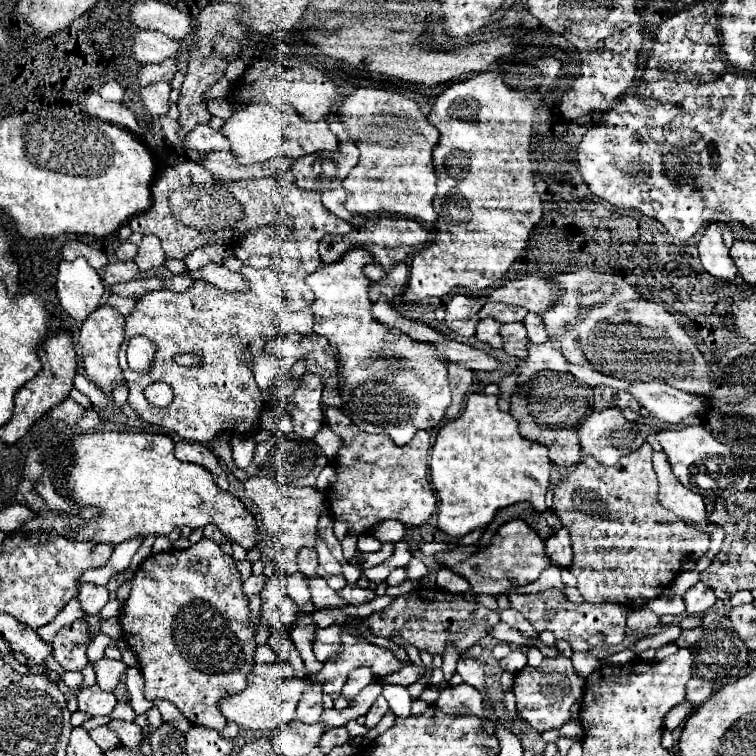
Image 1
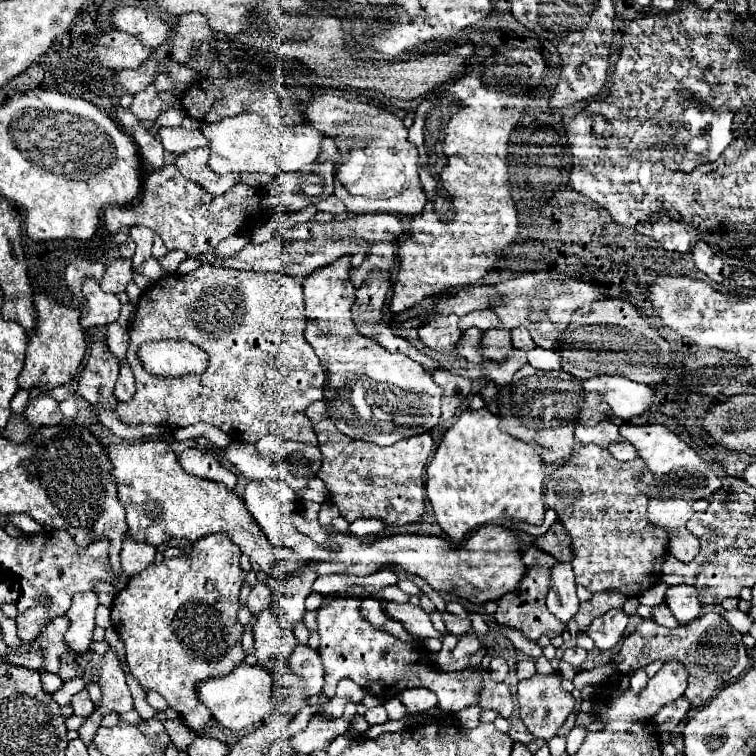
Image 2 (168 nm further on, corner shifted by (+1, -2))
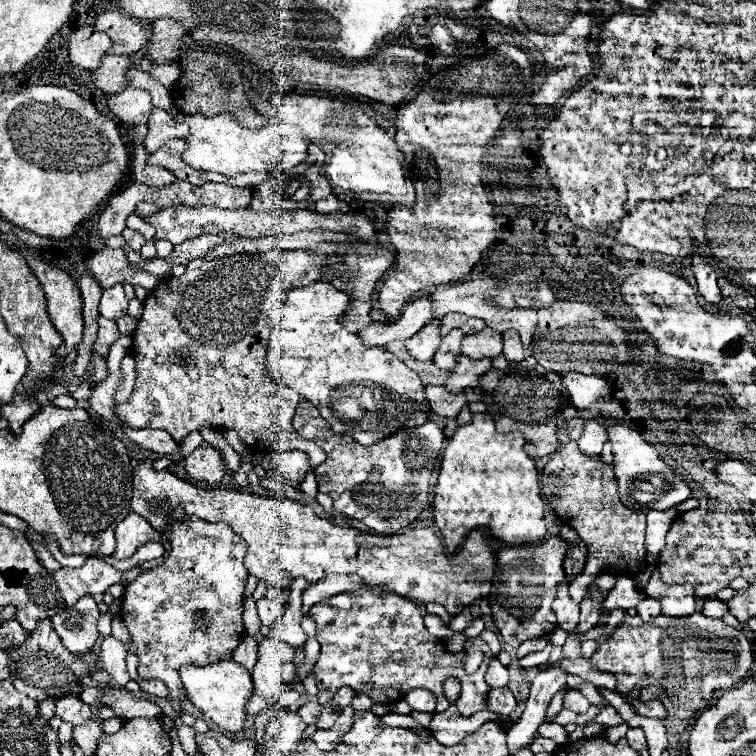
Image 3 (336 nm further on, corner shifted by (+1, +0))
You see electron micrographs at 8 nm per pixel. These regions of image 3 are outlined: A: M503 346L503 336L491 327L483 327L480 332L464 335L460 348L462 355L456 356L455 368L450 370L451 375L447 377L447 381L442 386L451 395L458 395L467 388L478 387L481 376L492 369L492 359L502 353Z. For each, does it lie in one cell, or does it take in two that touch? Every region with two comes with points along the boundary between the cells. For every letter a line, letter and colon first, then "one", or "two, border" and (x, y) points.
A: two, border (462, 355), (471, 358), (491, 359)

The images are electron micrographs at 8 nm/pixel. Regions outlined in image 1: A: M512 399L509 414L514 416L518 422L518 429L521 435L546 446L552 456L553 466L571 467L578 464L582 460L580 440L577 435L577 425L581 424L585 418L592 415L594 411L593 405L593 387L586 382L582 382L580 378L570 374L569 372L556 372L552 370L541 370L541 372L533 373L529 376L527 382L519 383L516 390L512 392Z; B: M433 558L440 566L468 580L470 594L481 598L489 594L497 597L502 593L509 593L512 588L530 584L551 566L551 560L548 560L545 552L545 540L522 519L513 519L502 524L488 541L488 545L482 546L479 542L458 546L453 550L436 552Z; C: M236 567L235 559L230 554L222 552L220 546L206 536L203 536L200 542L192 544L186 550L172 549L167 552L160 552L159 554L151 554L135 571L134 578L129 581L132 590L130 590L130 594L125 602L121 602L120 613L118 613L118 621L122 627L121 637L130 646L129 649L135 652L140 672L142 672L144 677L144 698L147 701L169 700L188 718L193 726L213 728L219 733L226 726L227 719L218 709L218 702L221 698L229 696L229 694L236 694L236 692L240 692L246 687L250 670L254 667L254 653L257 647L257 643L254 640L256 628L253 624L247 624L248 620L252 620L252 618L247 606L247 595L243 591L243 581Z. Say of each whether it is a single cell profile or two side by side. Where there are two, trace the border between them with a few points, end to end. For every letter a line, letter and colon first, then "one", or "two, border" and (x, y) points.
A: one
B: one
C: one

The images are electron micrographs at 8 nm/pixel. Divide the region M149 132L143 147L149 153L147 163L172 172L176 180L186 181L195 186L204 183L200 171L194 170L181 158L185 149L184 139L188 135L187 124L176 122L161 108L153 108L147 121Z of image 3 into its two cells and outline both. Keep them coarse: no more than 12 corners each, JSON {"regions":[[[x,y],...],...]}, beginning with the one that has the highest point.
{"regions":[[[152,109],[142,141],[148,153],[167,140],[185,139],[187,124]],[[174,138],[149,153],[147,163],[176,180],[204,183],[200,171],[181,158],[184,139]]]}

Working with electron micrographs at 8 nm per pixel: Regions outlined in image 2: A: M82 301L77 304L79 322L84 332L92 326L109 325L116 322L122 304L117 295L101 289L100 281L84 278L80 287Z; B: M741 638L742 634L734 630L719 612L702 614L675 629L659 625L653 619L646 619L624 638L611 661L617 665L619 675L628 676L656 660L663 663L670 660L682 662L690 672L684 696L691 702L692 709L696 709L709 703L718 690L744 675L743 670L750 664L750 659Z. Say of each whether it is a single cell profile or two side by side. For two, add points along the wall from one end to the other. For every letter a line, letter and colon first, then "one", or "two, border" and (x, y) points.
A: one
B: one

